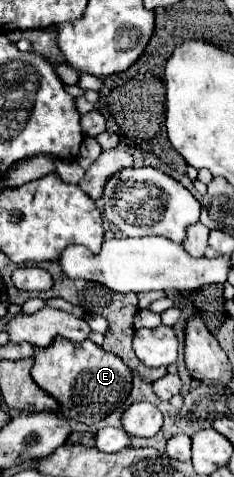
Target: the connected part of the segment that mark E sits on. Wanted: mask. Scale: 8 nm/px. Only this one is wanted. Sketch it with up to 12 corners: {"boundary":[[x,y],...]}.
{"boundary":[[91,340],[35,348],[31,376],[65,420],[97,424],[133,372]]}

